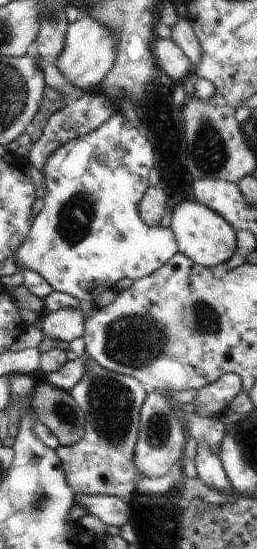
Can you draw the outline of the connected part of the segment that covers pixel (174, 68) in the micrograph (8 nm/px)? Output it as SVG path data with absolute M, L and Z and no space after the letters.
M157 37L153 41L153 54L163 72L175 83L183 82L185 76L193 73L189 58L171 38Z

